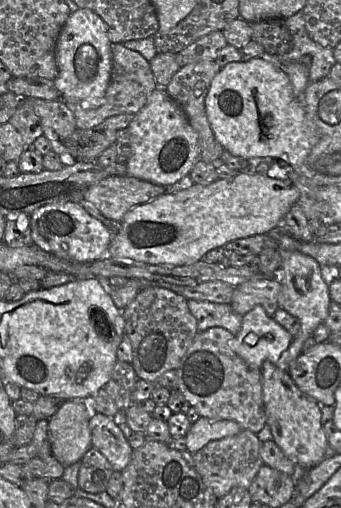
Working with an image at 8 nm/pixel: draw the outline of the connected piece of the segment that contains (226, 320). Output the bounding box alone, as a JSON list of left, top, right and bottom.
[187,299,242,336]

